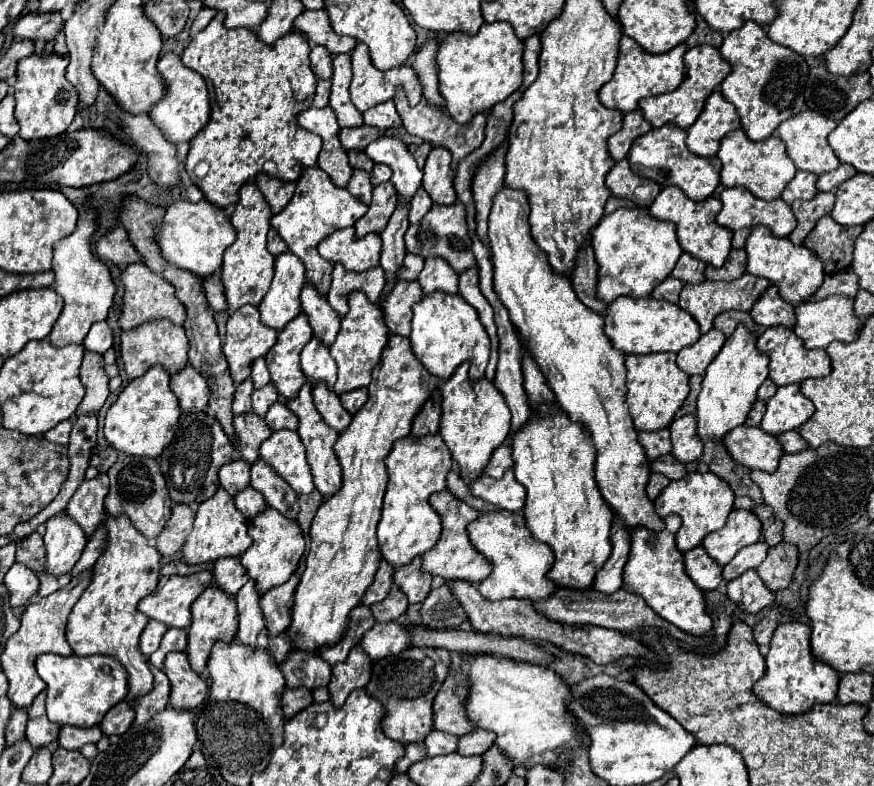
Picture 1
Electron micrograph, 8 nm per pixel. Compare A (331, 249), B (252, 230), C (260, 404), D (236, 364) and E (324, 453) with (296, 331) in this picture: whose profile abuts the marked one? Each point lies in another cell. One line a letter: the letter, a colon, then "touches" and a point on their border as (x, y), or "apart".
A: apart
B: apart
C: touches (277, 389)
D: touches (273, 344)
E: touches (297, 393)

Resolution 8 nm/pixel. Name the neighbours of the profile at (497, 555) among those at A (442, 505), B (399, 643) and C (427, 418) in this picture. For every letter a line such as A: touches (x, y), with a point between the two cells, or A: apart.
A: touches (468, 535)
B: apart
C: touches (446, 477)

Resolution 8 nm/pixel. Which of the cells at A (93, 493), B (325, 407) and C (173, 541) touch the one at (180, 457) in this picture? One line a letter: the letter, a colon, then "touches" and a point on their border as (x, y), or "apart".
A: apart
B: apart
C: touches (181, 503)

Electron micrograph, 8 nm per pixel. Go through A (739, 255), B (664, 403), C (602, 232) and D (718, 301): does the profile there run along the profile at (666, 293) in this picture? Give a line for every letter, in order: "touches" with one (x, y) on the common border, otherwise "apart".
A: apart
B: touches (651, 352)
C: touches (639, 297)
D: touches (687, 311)

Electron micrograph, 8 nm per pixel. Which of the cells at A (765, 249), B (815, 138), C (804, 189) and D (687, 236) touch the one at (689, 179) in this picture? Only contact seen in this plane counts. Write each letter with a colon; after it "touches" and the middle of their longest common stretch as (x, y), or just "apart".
A: apart
B: apart
C: apart
D: touches (685, 194)

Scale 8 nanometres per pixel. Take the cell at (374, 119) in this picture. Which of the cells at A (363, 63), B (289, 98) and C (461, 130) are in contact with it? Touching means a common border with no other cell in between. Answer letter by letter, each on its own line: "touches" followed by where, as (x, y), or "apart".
A: touches (377, 104)
B: apart
C: touches (397, 111)

